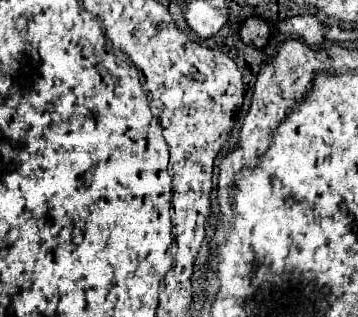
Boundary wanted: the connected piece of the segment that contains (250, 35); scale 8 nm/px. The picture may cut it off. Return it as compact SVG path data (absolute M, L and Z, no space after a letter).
M250 16L240 26L240 40L254 48L264 48L270 38L270 24L258 16Z

